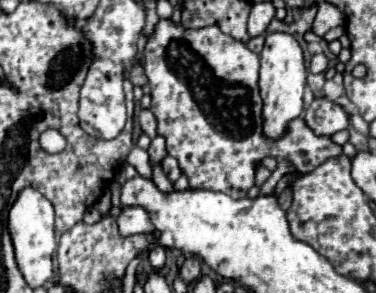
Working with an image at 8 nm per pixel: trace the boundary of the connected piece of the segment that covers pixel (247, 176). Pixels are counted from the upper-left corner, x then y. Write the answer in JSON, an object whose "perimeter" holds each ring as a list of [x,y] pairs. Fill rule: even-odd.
{"perimeter":[[[170,18],[166,20],[158,20],[152,36],[148,38],[148,44],[144,48],[144,70],[146,70],[146,76],[148,76],[148,82],[150,82],[150,88],[152,88],[152,112],[158,120],[158,132],[166,138],[166,150],[170,156],[174,156],[178,162],[180,162],[180,168],[182,172],[188,176],[190,180],[190,186],[192,188],[204,188],[204,190],[218,190],[218,192],[224,192],[232,198],[242,198],[246,196],[246,192],[254,186],[254,170],[256,170],[256,164],[264,158],[264,156],[274,156],[274,158],[290,158],[290,162],[296,166],[296,172],[298,174],[308,174],[312,172],[314,168],[318,168],[322,162],[326,162],[328,158],[334,158],[342,152],[342,148],[338,144],[334,144],[328,136],[316,136],[302,118],[296,118],[292,120],[288,132],[284,134],[284,138],[276,140],[276,142],[270,142],[264,138],[262,134],[262,98],[258,94],[258,68],[260,68],[260,56],[256,52],[252,52],[250,48],[246,48],[246,44],[234,40],[232,36],[226,36],[224,32],[220,32],[220,28],[216,26],[208,26],[208,28],[184,28],[184,26],[176,26]]]}

